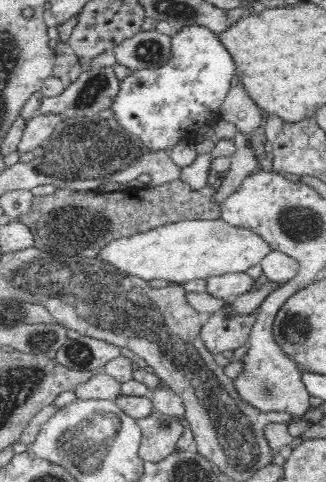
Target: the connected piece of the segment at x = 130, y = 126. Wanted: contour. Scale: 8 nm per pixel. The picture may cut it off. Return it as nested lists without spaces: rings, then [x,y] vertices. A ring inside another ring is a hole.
[[[186,26],[171,37],[171,60],[155,69],[133,70],[119,82],[118,94],[111,104],[113,119],[125,131],[136,136],[150,150],[164,150],[170,153],[178,146],[180,138],[194,140],[196,130],[214,125],[220,120],[220,106],[230,92],[230,80],[238,74],[232,55],[224,48],[220,37],[204,26]]]

